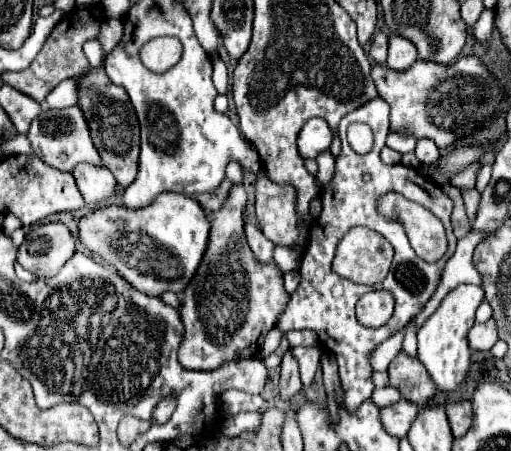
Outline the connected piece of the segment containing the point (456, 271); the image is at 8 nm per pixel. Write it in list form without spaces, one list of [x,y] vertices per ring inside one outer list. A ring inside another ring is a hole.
[[[468,233],[466,237],[458,239],[456,253],[448,259],[448,263],[444,267],[444,273],[440,277],[440,285],[436,287],[436,293],[428,299],[428,305],[424,305],[424,309],[416,317],[416,325],[418,327],[432,315],[432,311],[436,311],[436,307],[440,305],[440,301],[456,285],[460,285],[460,283],[482,285],[482,277],[480,277],[478,269],[472,263],[472,253],[474,253],[474,247],[478,245],[478,239],[480,239],[480,235],[476,235],[476,233]]]

